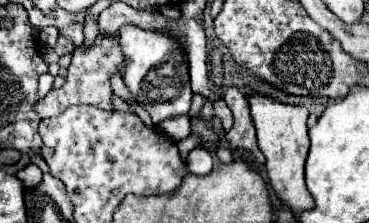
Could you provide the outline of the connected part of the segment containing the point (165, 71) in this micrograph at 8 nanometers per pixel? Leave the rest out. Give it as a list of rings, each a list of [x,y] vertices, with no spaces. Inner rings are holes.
[[[126,25],[120,29],[120,49],[124,53],[124,65],[120,69],[122,79],[134,99],[150,113],[152,123],[158,125],[164,119],[176,115],[188,115],[192,103],[190,77],[188,77],[188,61],[186,53],[178,41],[168,35],[158,35],[154,31],[144,31],[134,25]]]

